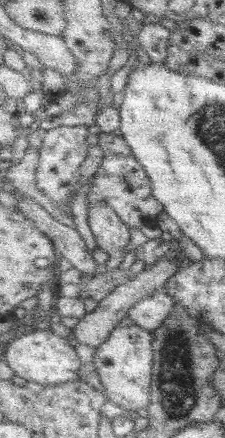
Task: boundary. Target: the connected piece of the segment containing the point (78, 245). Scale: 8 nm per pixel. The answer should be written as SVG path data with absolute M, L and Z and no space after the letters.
M18 194L16 198L18 199L16 208L33 219L53 241L59 257L70 261L72 266L80 272L93 274L93 276L96 274L98 262L94 259L93 252L87 250L85 240L75 228L70 228L60 221L57 222L43 206L32 198L26 198L22 194Z

